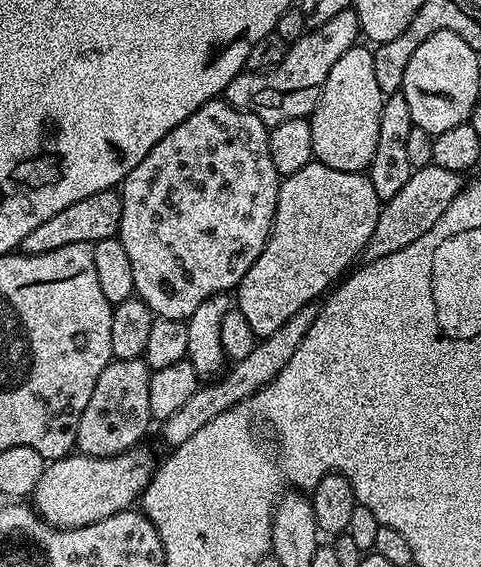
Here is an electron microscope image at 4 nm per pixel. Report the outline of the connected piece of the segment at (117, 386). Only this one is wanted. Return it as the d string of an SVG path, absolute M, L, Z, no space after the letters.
M143 357L136 359L122 359L121 361L113 359L102 371L102 375L98 375L98 379L94 383L94 395L90 395L90 403L86 403L86 411L82 411L82 419L78 423L78 431L76 432L76 449L86 457L113 457L119 453L127 453L135 450L136 445L143 437L144 432L148 429L148 424L153 424L154 418L150 411L150 379L152 378L153 370L149 369L148 364L144 362Z

